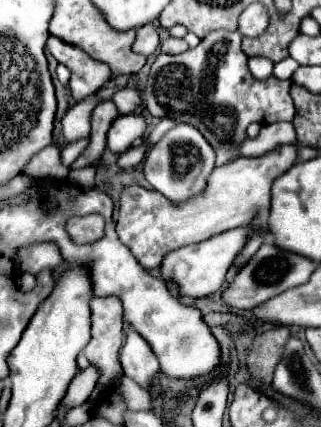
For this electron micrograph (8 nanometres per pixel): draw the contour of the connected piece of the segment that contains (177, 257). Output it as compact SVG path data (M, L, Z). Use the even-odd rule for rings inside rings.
M242 226L242 228L234 228L234 230L228 230L228 232L216 234L210 240L204 240L204 242L198 242L198 244L188 244L188 246L184 246L180 250L170 252L164 258L162 268L160 268L164 280L176 282L178 288L180 288L180 294L184 294L184 296L190 296L190 298L210 296L212 292L222 288L228 268L234 264L236 256L246 246L250 234L252 234L252 228Z

